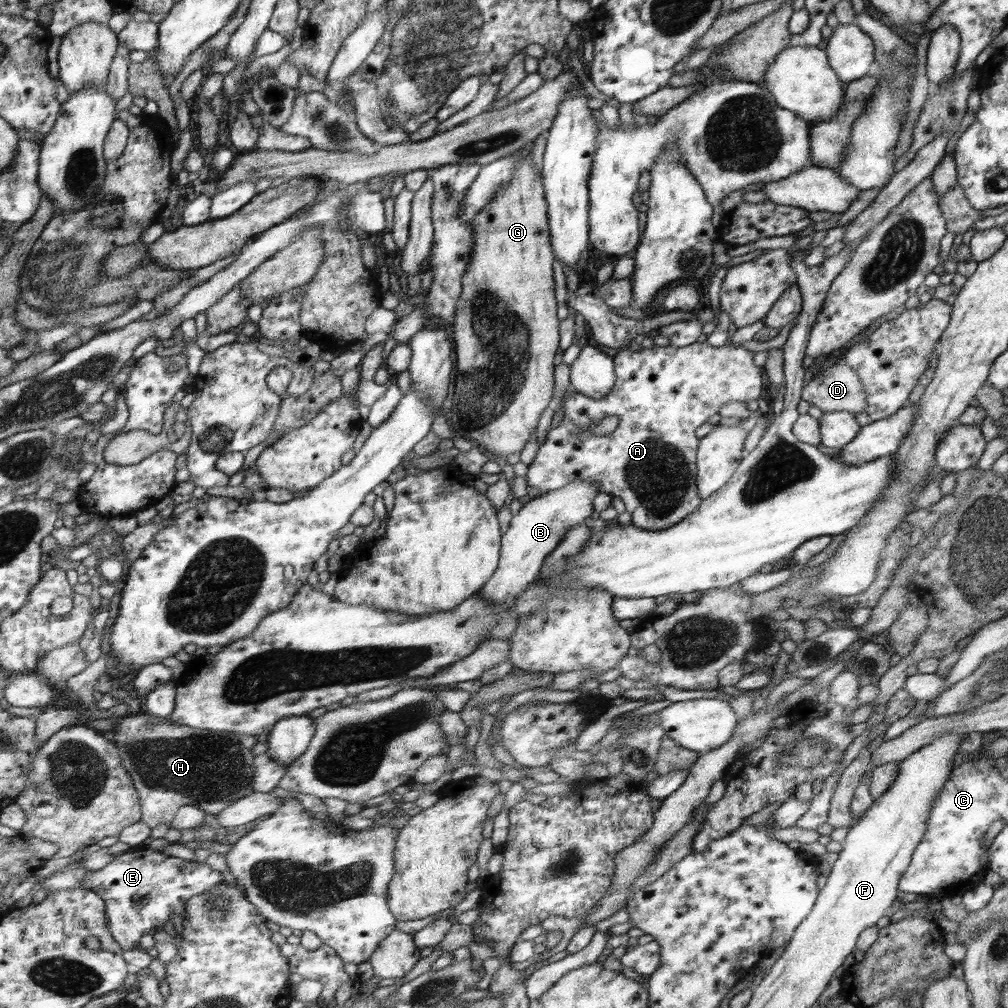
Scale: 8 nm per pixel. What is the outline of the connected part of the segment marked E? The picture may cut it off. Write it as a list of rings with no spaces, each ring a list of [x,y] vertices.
[[[144,844],[131,847],[126,852],[116,854],[111,862],[100,870],[90,871],[80,867],[80,862],[93,852],[100,850],[100,846],[88,845],[83,855],[71,861],[71,864],[54,872],[42,882],[47,893],[62,889],[88,889],[99,893],[106,905],[106,921],[110,935],[124,947],[132,950],[138,946],[138,940],[144,934],[156,934],[166,926],[172,914],[184,918],[186,904],[190,898],[206,894],[208,890],[224,884],[222,873],[212,870],[206,863],[196,863],[168,856],[152,850]]]

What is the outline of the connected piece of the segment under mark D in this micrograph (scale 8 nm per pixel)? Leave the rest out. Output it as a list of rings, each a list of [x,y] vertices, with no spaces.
[[[842,360],[817,372],[804,386],[800,398],[818,406],[823,413],[846,411],[854,414],[868,407],[868,394],[864,392],[859,373]]]

